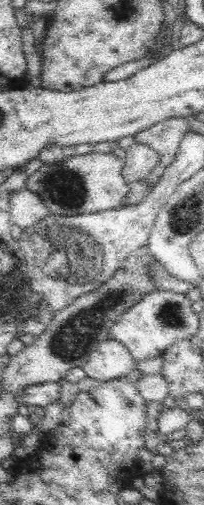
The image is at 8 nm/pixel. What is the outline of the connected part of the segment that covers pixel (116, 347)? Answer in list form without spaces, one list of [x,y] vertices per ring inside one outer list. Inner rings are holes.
[[[107,339],[98,344],[95,352],[91,352],[91,354],[89,354],[87,362],[83,364],[82,369],[86,372],[89,378],[97,380],[100,384],[120,379],[121,377],[129,374],[134,370],[133,361],[134,358],[132,357],[130,350],[124,344],[113,339]]]

